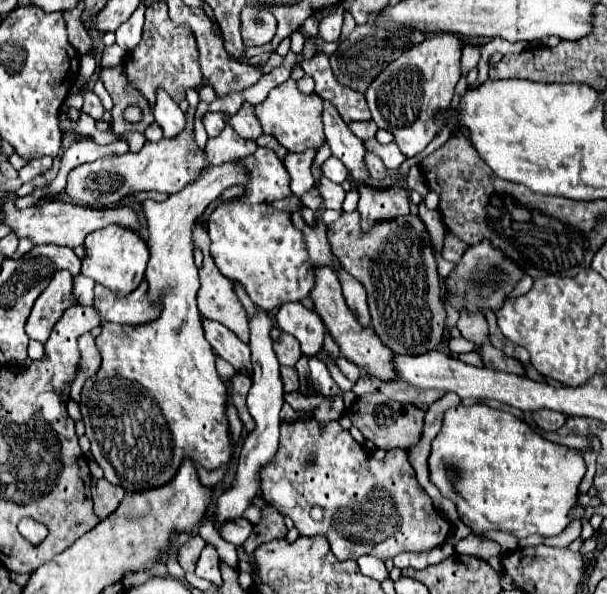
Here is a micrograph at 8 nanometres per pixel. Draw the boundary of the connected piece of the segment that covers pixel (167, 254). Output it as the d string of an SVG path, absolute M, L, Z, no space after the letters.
M241 162L209 166L197 182L185 186L177 194L171 194L167 200L145 200L141 204L149 224L151 252L145 278L149 282L151 300L161 300L163 310L157 320L141 326L121 326L111 322L103 324L103 330L97 336L97 348L103 356L103 364L97 376L91 376L85 382L81 392L81 414L87 428L87 438L91 442L91 454L95 462L103 468L105 480L125 488L127 492L141 492L147 488L165 486L177 474L179 458L189 458L205 470L217 470L223 464L229 464L229 460L233 458L233 442L225 416L227 388L217 376L215 354L203 336L201 314L195 300L199 290L199 274L193 262L193 228L209 202L219 198L221 192L233 184L245 186L247 180L249 178Z

